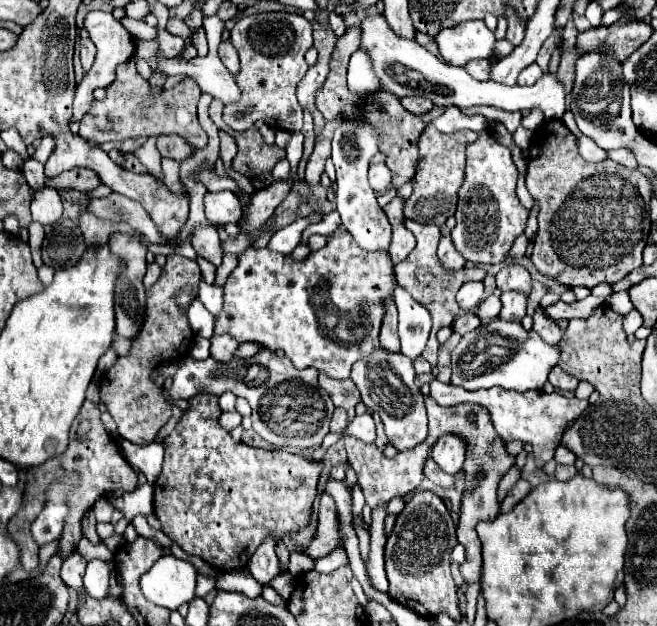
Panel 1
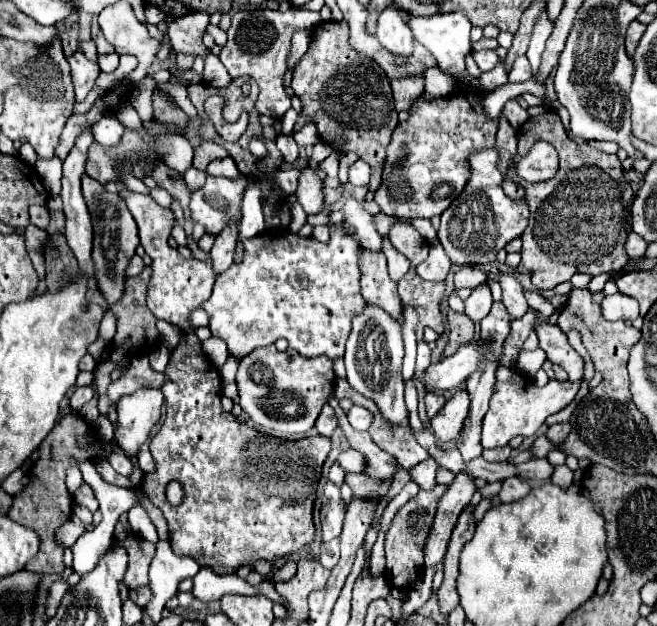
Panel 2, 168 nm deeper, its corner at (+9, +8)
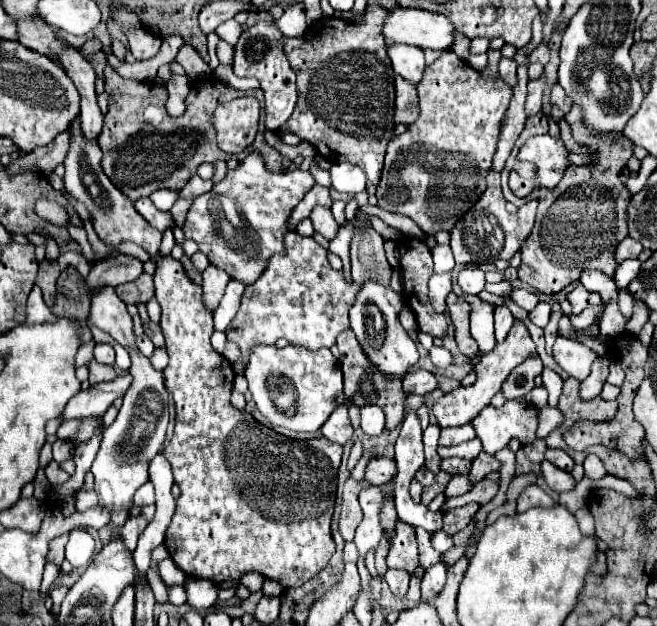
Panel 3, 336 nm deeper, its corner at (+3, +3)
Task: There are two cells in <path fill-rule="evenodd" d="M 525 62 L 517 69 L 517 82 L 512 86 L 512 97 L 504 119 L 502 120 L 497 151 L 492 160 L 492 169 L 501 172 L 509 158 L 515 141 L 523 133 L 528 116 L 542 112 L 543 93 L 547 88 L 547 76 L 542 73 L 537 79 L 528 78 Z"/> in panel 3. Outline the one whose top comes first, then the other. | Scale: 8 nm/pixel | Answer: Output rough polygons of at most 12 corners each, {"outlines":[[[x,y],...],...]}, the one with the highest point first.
{"outlines":[[[525,62],[502,120],[492,169],[501,172],[515,141],[523,133],[528,114]],[[542,73],[528,83],[525,111],[542,112],[547,76]]]}

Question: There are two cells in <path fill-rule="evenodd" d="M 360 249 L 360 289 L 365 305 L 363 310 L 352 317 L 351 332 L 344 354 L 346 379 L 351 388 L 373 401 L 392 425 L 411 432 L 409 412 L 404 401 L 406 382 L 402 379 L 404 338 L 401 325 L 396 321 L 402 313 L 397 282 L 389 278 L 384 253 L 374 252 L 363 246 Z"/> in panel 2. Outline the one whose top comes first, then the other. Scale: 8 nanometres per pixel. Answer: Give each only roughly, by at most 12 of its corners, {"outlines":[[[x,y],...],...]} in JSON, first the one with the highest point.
{"outlines":[[[360,249],[363,300],[395,320],[402,313],[397,282],[385,254]],[[365,302],[344,365],[351,388],[411,432],[401,325]]]}

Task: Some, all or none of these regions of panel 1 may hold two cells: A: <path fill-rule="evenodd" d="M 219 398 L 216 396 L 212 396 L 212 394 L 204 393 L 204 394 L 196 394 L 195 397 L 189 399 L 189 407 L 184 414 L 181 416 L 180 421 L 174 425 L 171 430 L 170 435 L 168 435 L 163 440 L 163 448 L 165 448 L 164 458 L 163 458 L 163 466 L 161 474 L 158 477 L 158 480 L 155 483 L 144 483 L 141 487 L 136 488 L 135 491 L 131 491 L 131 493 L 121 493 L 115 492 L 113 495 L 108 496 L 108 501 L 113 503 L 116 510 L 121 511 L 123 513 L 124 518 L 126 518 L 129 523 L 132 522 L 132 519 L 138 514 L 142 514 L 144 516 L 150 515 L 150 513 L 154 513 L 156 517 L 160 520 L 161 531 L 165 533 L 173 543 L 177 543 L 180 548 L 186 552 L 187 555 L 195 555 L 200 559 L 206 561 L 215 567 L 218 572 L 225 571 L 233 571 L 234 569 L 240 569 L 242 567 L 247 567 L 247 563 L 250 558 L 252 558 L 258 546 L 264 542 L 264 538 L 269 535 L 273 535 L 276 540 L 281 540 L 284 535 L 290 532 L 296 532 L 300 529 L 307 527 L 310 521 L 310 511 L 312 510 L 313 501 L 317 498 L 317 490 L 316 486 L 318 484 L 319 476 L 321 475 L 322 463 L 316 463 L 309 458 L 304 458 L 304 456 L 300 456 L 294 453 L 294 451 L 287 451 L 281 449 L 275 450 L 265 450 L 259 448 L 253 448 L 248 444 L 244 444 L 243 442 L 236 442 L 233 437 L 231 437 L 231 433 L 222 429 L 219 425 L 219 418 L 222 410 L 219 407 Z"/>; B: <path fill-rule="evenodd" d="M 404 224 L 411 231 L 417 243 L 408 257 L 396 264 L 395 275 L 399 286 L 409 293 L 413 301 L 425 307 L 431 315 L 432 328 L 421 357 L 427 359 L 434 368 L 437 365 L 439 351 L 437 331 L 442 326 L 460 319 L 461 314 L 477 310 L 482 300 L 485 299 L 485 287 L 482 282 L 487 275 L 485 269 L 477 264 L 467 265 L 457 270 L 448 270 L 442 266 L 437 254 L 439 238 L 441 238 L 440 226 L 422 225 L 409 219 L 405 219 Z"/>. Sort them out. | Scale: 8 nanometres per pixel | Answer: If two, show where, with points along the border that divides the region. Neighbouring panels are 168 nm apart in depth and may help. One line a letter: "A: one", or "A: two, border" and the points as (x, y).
A: two, border (153, 484), (152, 498), (153, 512)
B: two, border (481, 282), (468, 281), (457, 291), (455, 296), (456, 305), (462, 313)

